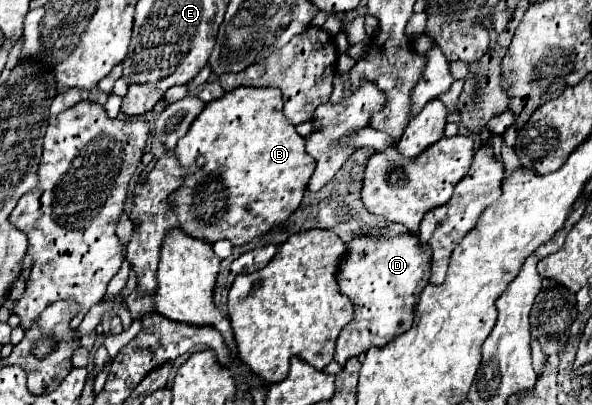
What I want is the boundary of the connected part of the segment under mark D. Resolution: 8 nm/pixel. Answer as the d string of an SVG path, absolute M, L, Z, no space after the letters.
M354 235L348 243L348 253L338 265L336 281L340 285L340 291L350 297L354 305L354 319L342 329L338 341L336 341L336 353L334 361L344 365L350 357L358 357L360 353L366 353L368 347L384 347L392 337L402 335L410 329L414 321L414 305L420 297L420 291L430 279L430 245L420 245L420 239L416 235Z

